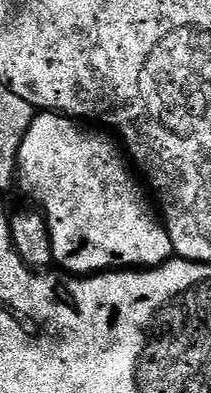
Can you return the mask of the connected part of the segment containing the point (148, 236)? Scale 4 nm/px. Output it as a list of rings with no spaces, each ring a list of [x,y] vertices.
[[[42,111],[28,127],[24,143],[20,143],[16,185],[19,190],[22,188],[23,195],[30,200],[27,202],[33,203],[46,216],[54,265],[71,275],[93,275],[107,271],[125,271],[131,267],[162,265],[175,256],[174,244],[163,218],[156,212],[123,146],[109,132],[97,133],[94,129],[97,128],[87,127],[75,118],[57,111]]]

